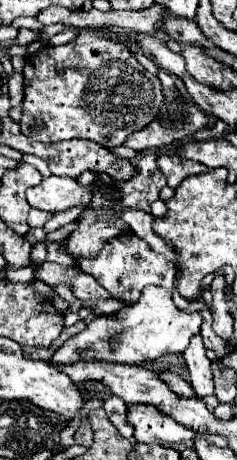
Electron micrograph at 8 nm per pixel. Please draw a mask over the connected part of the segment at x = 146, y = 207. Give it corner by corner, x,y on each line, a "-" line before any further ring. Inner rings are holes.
144,150
138,158
134,158
134,162
138,164
138,176
134,176
134,180
130,180
128,184
118,182
118,194
122,196
124,206
150,212
150,204
158,200
160,190
166,184
166,178
162,176
162,172
158,172
156,158
158,150

